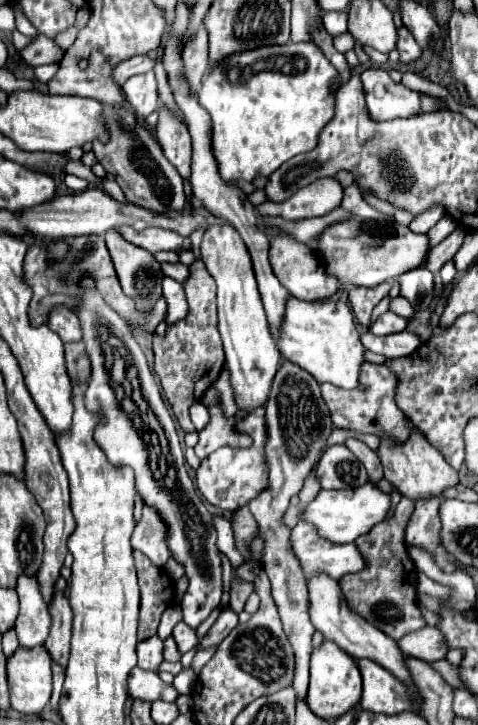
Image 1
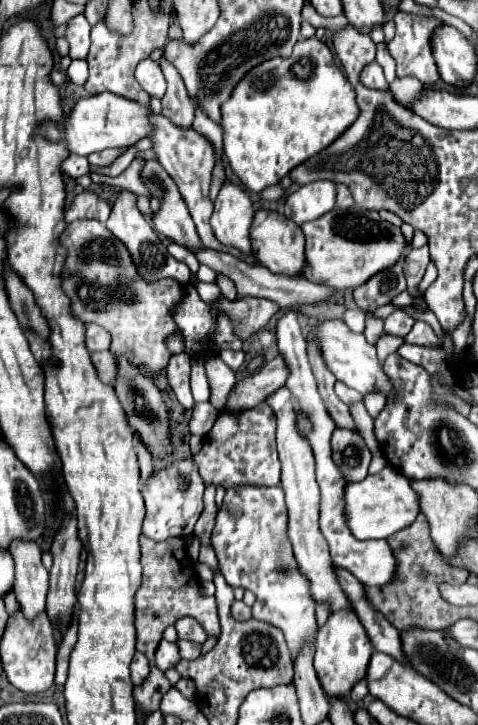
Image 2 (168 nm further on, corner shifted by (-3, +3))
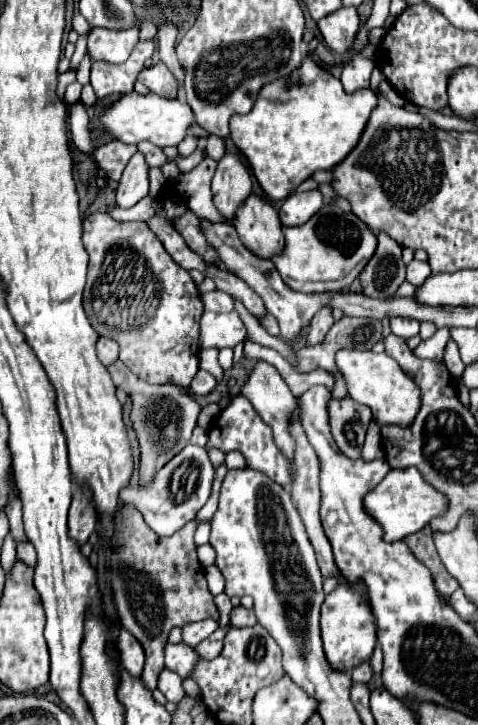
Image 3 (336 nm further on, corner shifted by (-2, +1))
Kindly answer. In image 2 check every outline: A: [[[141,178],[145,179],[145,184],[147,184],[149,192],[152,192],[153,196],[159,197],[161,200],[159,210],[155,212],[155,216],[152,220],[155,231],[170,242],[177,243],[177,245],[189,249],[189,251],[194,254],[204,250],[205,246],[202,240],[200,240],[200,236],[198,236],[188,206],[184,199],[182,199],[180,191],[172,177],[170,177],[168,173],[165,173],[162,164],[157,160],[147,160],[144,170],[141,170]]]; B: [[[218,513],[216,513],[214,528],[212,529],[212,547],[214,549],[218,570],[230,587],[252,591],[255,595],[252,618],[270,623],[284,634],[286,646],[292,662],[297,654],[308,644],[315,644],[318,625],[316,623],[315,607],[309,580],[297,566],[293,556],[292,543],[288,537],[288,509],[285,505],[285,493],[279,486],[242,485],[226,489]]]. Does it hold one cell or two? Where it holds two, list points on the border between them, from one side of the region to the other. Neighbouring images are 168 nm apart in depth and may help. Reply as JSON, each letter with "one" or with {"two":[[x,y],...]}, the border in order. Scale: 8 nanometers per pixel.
{"A":"one","B":"one"}

